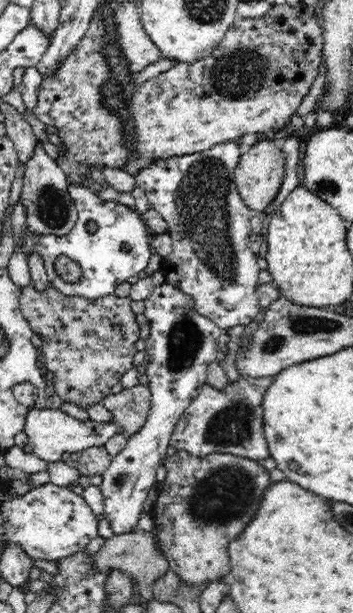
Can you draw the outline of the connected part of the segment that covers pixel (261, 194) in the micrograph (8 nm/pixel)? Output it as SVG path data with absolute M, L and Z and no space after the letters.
M271 138L262 139L254 143L247 152L241 154L234 172L233 182L236 183L238 193L248 208L263 211L276 198L284 173L284 151L276 146Z

